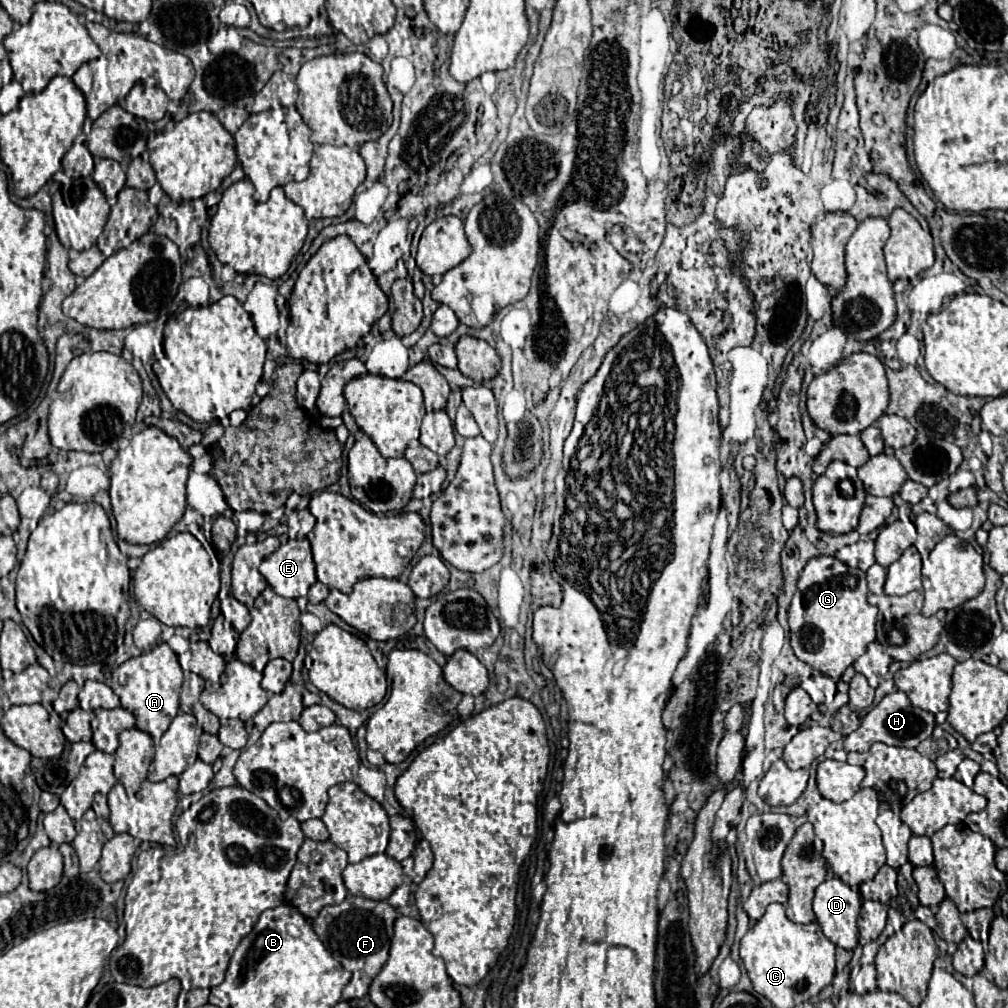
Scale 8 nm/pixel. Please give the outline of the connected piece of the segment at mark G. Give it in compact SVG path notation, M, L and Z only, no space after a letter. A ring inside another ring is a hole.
M830 555L810 559L798 579L798 589L788 609L790 645L796 657L834 681L840 681L844 669L876 639L878 609L868 605L866 599L868 587L864 571L852 569Z

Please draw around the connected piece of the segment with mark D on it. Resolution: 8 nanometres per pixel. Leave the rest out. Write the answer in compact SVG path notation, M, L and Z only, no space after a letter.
M832 877L818 885L814 913L824 935L838 947L852 951L858 945L856 919L862 901L842 879Z

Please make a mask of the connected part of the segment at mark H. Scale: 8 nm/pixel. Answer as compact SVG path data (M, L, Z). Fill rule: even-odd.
M892 691L864 715L864 719L856 731L852 731L848 737L844 737L844 749L846 751L868 751L872 747L872 743L876 743L876 741L886 743L886 745L896 745L896 747L918 747L920 741L930 737L934 727L936 727L936 721L934 721L932 713L912 707L906 693Z

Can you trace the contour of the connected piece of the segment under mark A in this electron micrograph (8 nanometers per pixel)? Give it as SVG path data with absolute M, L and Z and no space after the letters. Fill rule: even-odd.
M160 643L152 651L132 657L124 661L120 667L116 667L112 671L110 687L120 697L122 707L134 713L136 727L152 735L154 741L160 741L162 733L168 729L170 721L178 713L180 687L182 687L182 669L178 657L168 647L168 643Z

